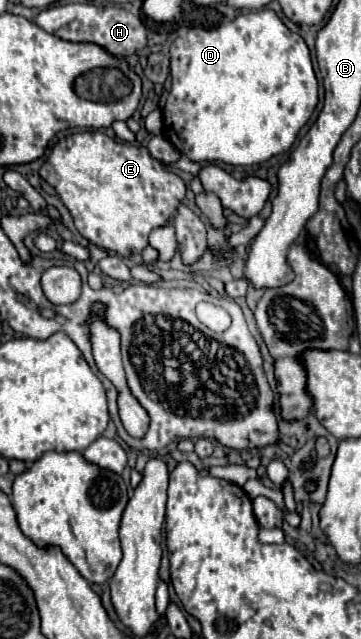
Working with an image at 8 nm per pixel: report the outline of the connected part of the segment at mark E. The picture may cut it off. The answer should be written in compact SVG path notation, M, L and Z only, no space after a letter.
M83 131L61 139L53 147L39 173L41 179L55 187L61 201L71 211L77 231L93 245L109 253L117 253L121 257L141 253L149 245L149 233L157 227L165 227L173 217L177 205L185 197L185 183L175 173L163 169L161 161L153 159L143 145L115 141L113 137L107 137L101 131Z

